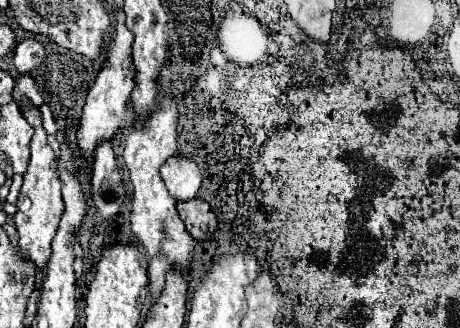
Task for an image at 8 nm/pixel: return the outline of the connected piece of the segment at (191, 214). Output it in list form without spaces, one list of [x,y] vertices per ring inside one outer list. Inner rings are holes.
[[[193,199],[193,201],[177,203],[177,211],[195,241],[211,239],[211,235],[217,229],[217,219],[205,201]]]

